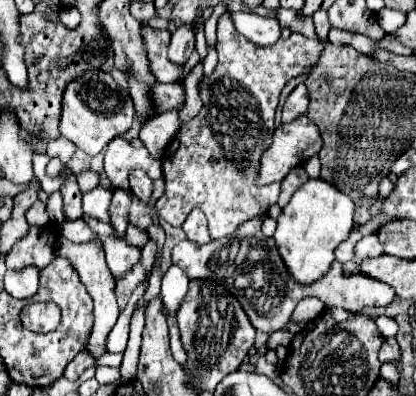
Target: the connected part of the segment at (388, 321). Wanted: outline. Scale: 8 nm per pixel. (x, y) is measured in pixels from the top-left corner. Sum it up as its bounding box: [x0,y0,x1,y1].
[375,317,397,337]

